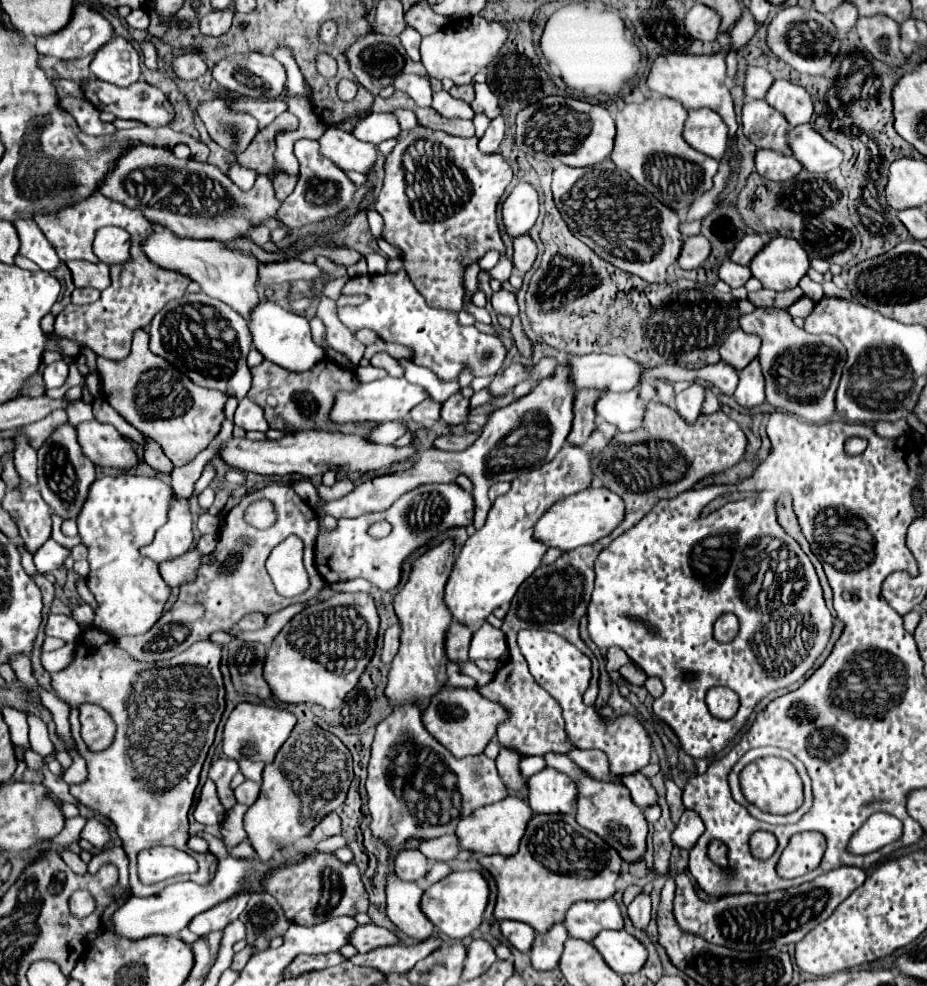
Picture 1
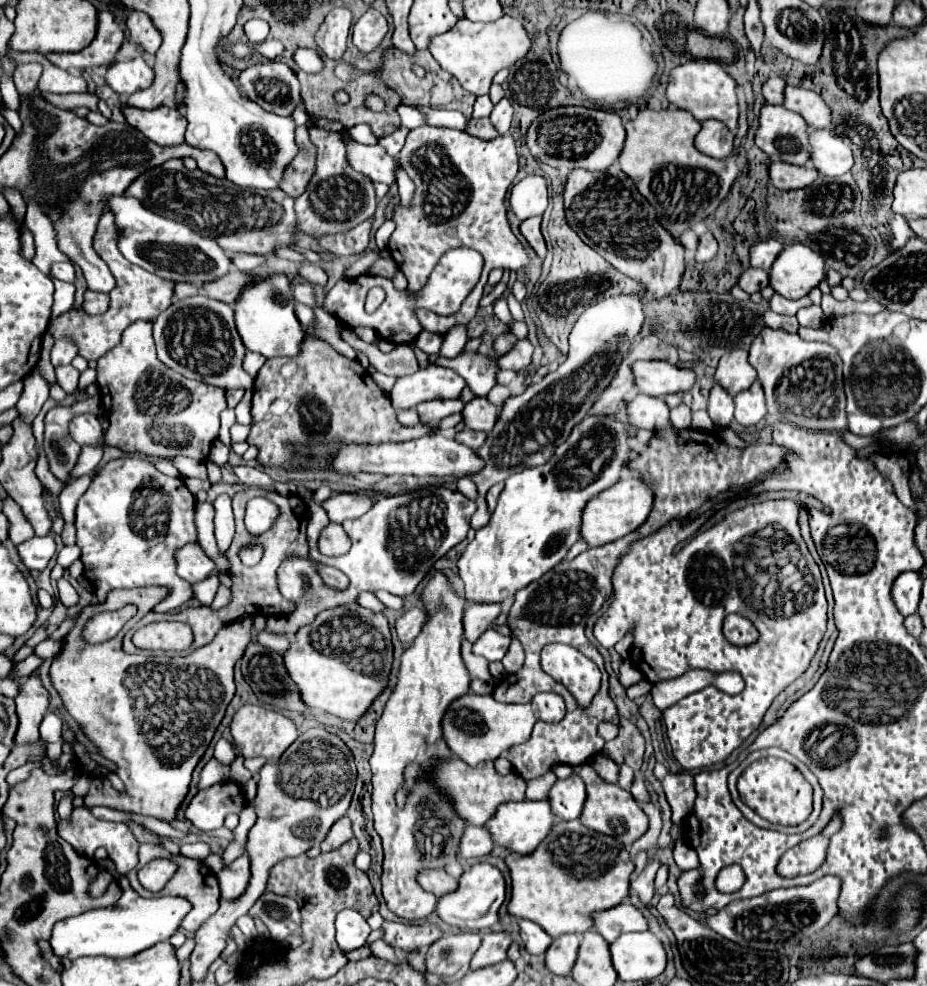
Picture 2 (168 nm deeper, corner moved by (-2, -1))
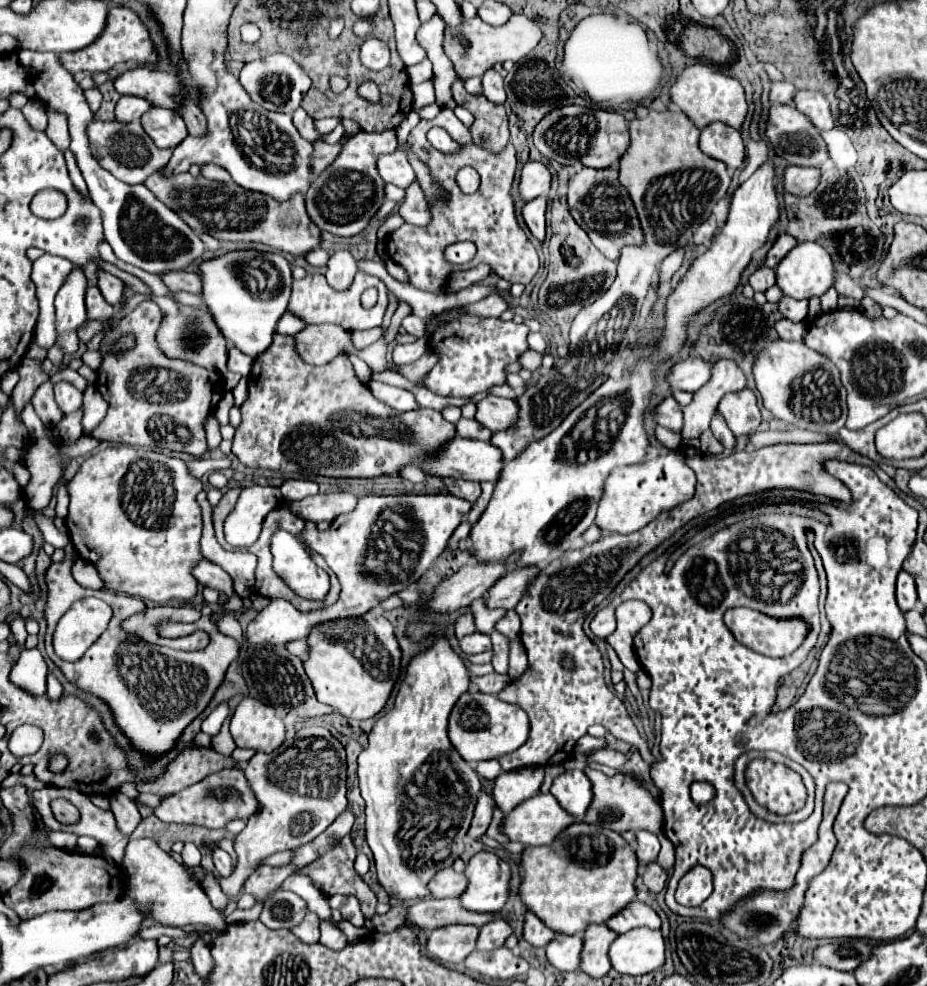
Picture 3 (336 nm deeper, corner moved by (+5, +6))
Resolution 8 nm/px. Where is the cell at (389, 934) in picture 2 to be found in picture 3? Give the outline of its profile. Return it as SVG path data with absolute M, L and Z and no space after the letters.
M446 898L446 900L418 900L414 906L410 906L408 920L422 930L434 930L448 924L474 924L484 926L492 922L498 914L474 914L472 910L464 910L460 906L458 898Z

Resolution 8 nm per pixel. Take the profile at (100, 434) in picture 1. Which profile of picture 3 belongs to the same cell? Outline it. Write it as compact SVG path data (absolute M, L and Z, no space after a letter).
M64 380L56 382L54 392L56 392L56 402L64 414L76 412L82 406L82 392L76 390L70 382L64 382Z

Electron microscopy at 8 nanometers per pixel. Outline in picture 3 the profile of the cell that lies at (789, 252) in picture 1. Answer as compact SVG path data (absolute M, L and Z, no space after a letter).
M814 242L798 244L776 268L776 284L796 300L822 296L834 286L834 262L830 254Z

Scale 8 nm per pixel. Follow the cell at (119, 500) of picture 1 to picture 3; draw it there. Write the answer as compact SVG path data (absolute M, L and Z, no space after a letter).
M106 448L86 458L66 486L70 494L70 512L66 516L70 538L80 558L98 568L106 588L156 604L194 600L198 582L192 576L192 566L204 558L200 552L202 516L196 502L202 482L188 472L184 460L148 448Z

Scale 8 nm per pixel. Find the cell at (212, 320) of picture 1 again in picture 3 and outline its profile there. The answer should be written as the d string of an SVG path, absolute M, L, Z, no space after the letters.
M154 296L154 302L166 314L166 318L158 330L158 344L160 344L160 350L164 350L164 354L168 354L172 358L186 358L186 360L190 360L202 368L216 370L220 374L228 372L228 368L226 368L228 342L224 340L220 330L216 330L218 326L214 324L206 306L202 306L202 308L182 306L170 298L156 298L156 296Z

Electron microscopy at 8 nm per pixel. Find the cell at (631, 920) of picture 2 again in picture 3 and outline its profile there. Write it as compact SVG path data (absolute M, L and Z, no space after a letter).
M636 900L630 906L626 906L624 910L620 910L620 914L612 916L606 924L614 932L624 934L624 932L628 932L632 928L640 928L640 926L646 926L646 928L652 928L652 930L660 930L662 920L648 904Z

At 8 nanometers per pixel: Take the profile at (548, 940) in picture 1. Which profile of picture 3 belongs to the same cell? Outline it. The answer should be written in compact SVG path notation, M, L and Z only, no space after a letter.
M556 934L556 938L546 946L546 956L550 964L558 970L578 970L582 952L582 934Z

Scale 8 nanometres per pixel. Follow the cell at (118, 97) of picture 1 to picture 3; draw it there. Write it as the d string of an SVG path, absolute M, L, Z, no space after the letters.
M152 106L148 110L148 114L144 114L142 126L158 148L172 150L188 136L188 130L186 130L180 114L176 114L172 110L156 108L156 106Z

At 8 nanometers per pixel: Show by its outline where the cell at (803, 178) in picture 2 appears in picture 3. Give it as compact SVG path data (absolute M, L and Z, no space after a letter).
M788 166L784 172L784 190L794 196L810 196L820 182L818 168Z

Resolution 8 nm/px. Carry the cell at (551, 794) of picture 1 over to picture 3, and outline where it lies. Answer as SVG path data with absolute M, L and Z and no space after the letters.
M566 770L560 774L550 792L556 796L560 806L572 816L582 818L592 802L592 784L582 770Z

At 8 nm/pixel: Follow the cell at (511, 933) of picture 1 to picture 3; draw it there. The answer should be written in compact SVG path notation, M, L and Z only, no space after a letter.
M532 912L526 914L524 938L526 938L532 946L546 946L548 942L552 942L554 936L556 936L556 932L550 930L548 926L544 926L544 922L542 922L540 918L536 918Z

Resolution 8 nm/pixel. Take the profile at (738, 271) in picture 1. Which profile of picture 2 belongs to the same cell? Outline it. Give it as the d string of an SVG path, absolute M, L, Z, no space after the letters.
M749 267L739 275L739 287L747 293L755 293L755 291L763 289L765 285L769 285L769 275L763 269Z

